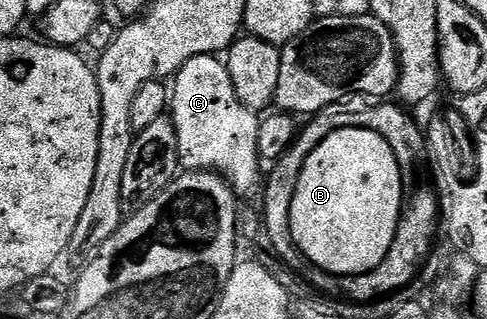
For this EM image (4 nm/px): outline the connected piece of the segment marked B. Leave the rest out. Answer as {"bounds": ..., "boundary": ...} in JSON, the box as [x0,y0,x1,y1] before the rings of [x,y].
{"bounds":[290,126,406,276],"boundary":[[[347,126],[335,130],[304,162],[300,179],[296,182],[293,206],[290,208],[290,228],[296,246],[318,268],[327,274],[351,276],[365,274],[373,270],[390,252],[396,229],[400,223],[400,215],[406,205],[404,194],[406,178],[400,172],[398,160],[378,132],[370,132],[366,128]]]}

